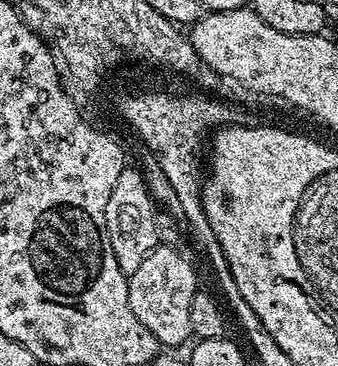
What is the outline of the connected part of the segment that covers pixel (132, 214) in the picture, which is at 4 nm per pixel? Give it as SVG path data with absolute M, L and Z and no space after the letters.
M126 166L122 174L118 176L106 204L106 228L110 236L111 250L125 275L129 276L134 270L138 270L149 253L159 247L156 224L159 214L159 209L156 209L143 176L132 166Z

